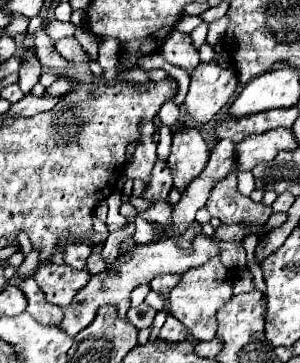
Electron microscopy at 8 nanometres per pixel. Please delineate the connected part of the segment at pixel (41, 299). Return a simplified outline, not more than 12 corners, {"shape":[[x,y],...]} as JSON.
{"shape":[[33,277],[17,287],[29,301],[29,311],[41,325],[57,325],[61,307],[45,301]]}

